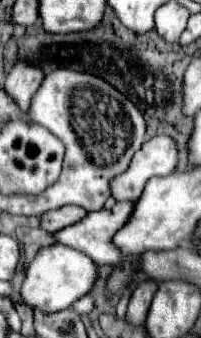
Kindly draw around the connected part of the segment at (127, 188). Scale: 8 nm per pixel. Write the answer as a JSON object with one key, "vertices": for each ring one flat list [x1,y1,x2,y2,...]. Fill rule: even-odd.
{"vertices":[[156,136,142,144,142,148,134,154,128,172,120,174,112,182,112,196,122,200,136,202,146,186,146,182,154,176,168,176,178,166,178,146,170,136]]}

